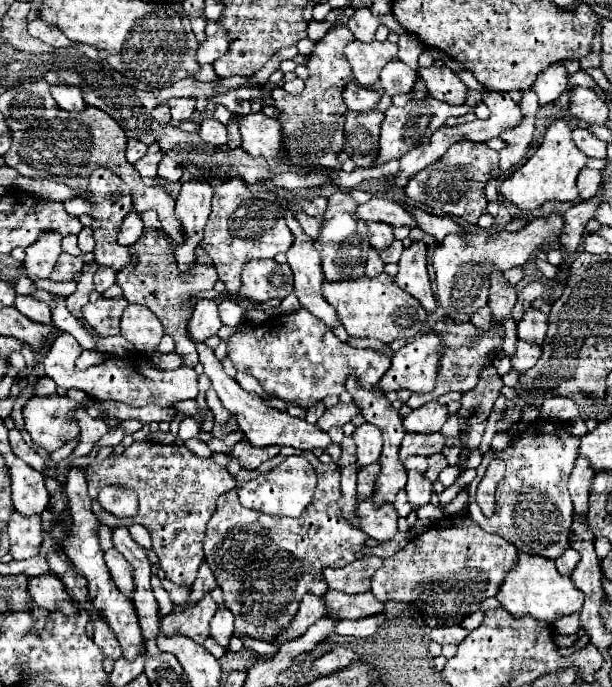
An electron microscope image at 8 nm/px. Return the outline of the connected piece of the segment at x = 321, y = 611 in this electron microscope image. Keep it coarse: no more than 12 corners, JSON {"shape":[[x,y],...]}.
{"shape":[[305,594],[295,620],[273,638],[293,640],[327,614],[323,596]]}

